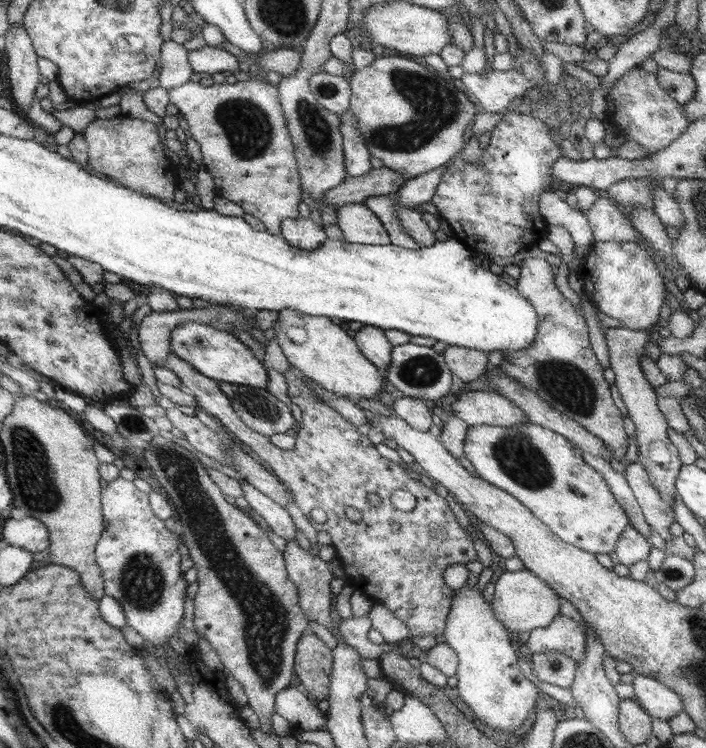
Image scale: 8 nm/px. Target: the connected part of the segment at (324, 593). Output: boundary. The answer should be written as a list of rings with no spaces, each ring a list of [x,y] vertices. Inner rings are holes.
[[[286,540],[285,562],[288,564],[289,578],[297,585],[300,592],[301,609],[310,617],[310,620],[317,624],[322,624],[326,628],[334,626],[330,615],[332,606],[332,593],[330,583],[334,579],[334,574],[330,571],[328,564],[312,550],[303,549],[296,540]]]

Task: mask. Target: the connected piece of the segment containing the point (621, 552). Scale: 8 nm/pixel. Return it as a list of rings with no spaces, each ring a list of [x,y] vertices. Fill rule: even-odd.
[[[632,525],[625,529],[625,532],[618,538],[617,548],[612,554],[616,563],[624,566],[632,566],[640,560],[645,560],[650,554],[650,545],[648,539],[640,534]]]

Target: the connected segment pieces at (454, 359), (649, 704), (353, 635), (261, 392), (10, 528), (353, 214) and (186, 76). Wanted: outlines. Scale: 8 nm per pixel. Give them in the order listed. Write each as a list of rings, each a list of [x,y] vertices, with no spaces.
[[[449,345],[444,352],[446,363],[465,383],[479,379],[490,367],[488,354],[480,350]]]
[[[636,673],[632,686],[634,687],[634,693],[636,693],[634,700],[654,719],[666,720],[669,722],[684,710],[684,701],[681,699],[681,696],[670,690],[670,687],[666,687],[664,683],[657,682],[657,679],[650,678],[648,675]]]
[[[368,614],[356,618],[344,618],[340,619],[338,622],[340,634],[343,636],[344,642],[348,646],[354,647],[359,653],[360,656],[378,659],[381,654],[388,652],[397,652],[395,648],[389,647],[388,643],[384,645],[375,644],[368,639],[368,630],[373,628],[373,622]]]
[[[219,382],[221,390],[233,402],[234,410],[250,429],[270,437],[292,433],[298,423],[290,406],[278,400],[267,388]]]
[[[22,518],[22,520],[8,520],[6,524],[6,538],[8,544],[19,546],[28,552],[42,552],[49,548],[49,529],[36,518]]]
[[[362,203],[337,207],[333,216],[347,242],[379,246],[391,244],[384,224]]]
[[[172,40],[162,45],[162,64],[158,78],[162,88],[173,89],[190,81],[195,70],[189,63],[189,50]]]

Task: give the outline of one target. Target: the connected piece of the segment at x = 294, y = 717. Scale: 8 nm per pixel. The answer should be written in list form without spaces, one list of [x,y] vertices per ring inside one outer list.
[[[301,687],[282,690],[276,700],[276,712],[290,723],[293,731],[308,732],[327,726],[328,717],[311,704]]]

